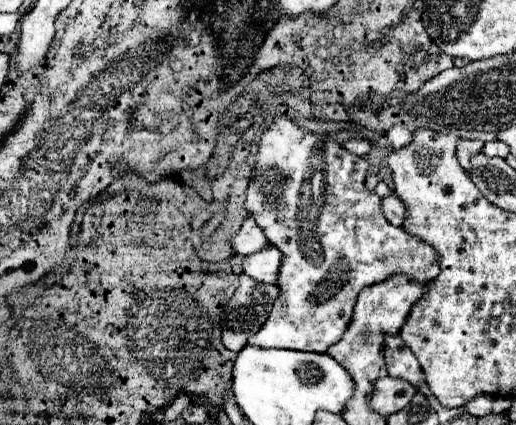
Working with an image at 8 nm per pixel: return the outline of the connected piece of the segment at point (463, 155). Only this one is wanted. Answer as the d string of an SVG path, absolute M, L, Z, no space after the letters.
M458 140L458 146L456 146L456 158L460 162L460 166L464 170L470 168L470 156L474 152L480 152L482 150L482 140Z

